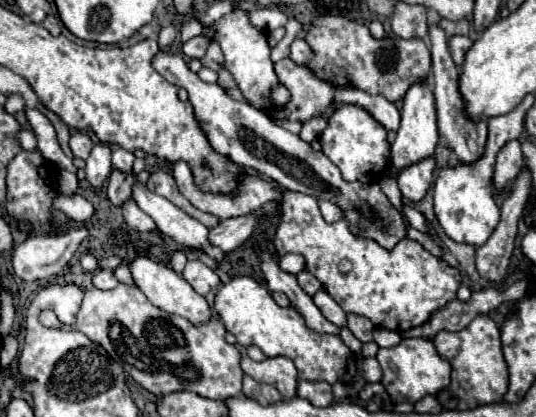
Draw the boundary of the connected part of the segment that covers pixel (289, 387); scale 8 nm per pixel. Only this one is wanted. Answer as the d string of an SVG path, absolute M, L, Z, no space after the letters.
M285 356L277 358L265 358L263 362L255 362L251 358L241 360L241 368L245 374L253 376L257 382L271 384L279 390L279 394L285 400L291 400L297 396L297 368L293 360Z

